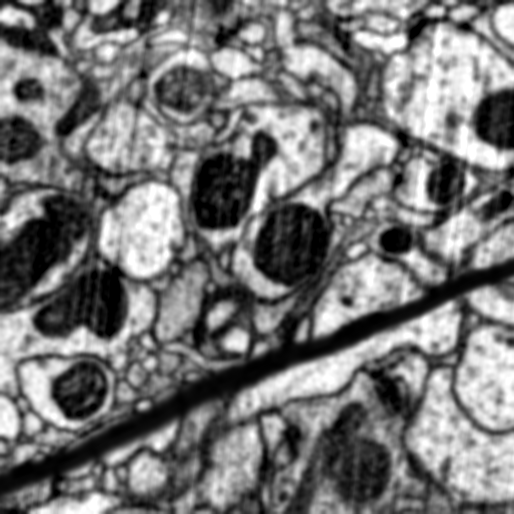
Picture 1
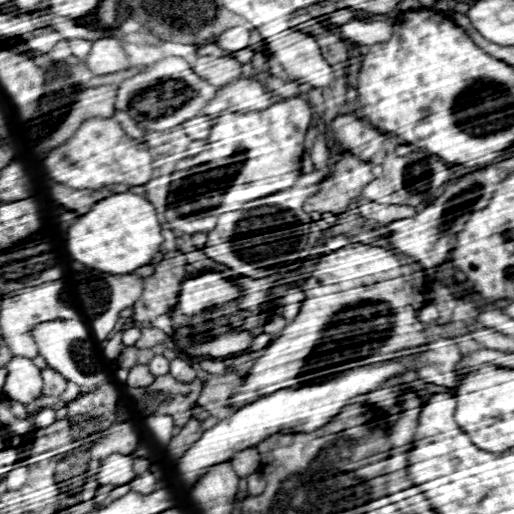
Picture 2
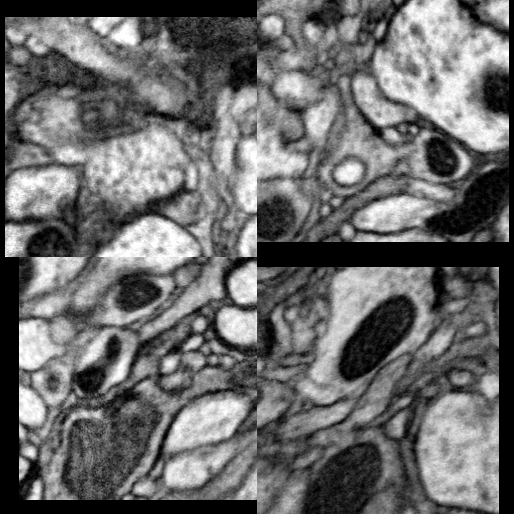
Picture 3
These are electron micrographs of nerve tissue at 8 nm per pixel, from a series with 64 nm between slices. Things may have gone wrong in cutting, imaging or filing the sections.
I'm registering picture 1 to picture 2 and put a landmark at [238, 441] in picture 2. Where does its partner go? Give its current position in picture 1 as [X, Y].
[262, 403]

